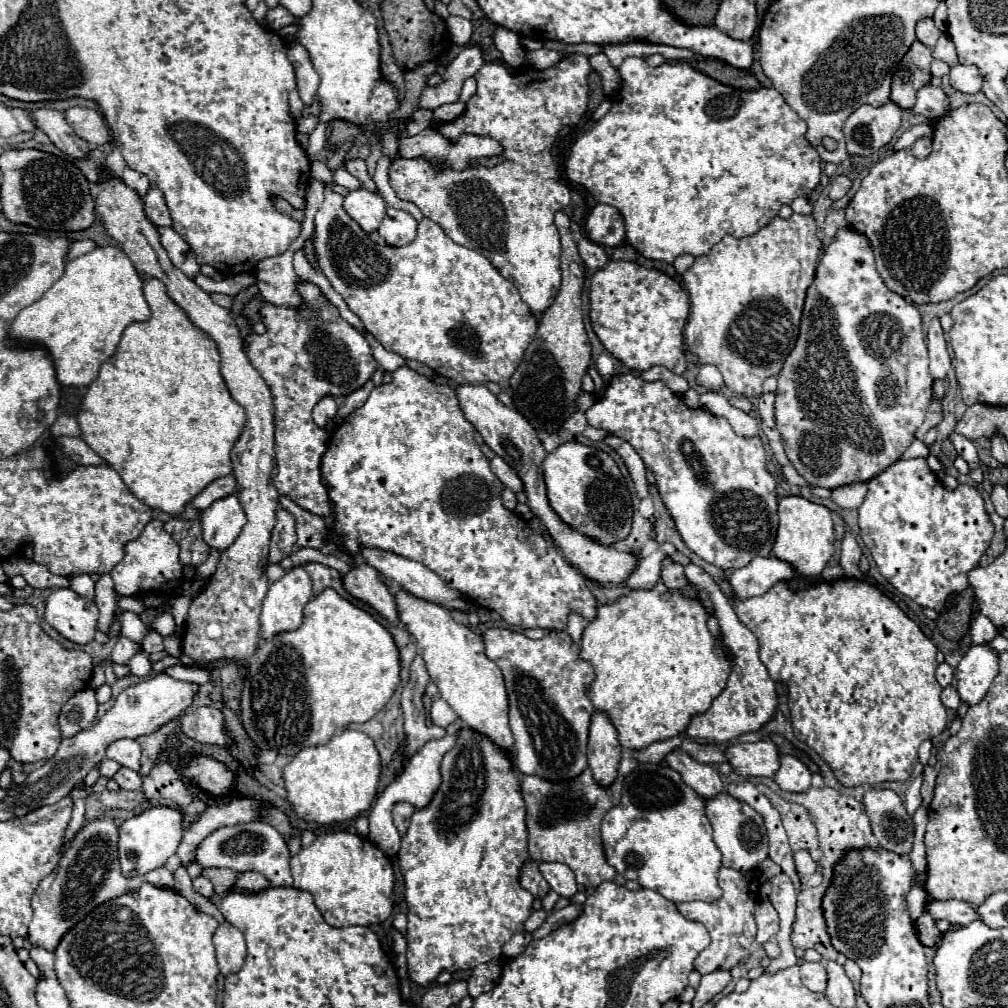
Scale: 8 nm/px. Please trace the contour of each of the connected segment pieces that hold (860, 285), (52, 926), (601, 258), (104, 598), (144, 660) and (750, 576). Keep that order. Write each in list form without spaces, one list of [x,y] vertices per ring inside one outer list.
[[[852,228],[838,230],[836,236],[834,236],[834,242],[822,250],[820,264],[818,264],[818,270],[816,270],[816,280],[812,282],[812,286],[808,288],[808,294],[806,294],[804,314],[802,314],[802,324],[800,324],[800,336],[796,340],[794,350],[786,358],[780,376],[778,376],[776,428],[782,434],[784,448],[786,448],[786,454],[790,458],[792,466],[796,468],[796,472],[808,484],[822,486],[822,488],[828,488],[828,490],[832,490],[836,486],[842,486],[842,484],[852,484],[852,482],[870,480],[872,476],[878,476],[888,466],[892,466],[902,456],[902,452],[912,444],[914,432],[924,422],[924,416],[926,416],[926,410],[928,410],[928,404],[930,404],[930,398],[932,398],[932,382],[934,380],[932,380],[929,372],[928,350],[926,350],[926,340],[924,340],[924,332],[922,332],[920,312],[906,298],[888,290],[888,286],[884,284],[884,280],[876,272],[874,252],[870,248],[870,242]]]
[[[96,818],[82,826],[82,830],[64,850],[54,872],[40,882],[40,886],[32,896],[34,916],[28,926],[28,942],[32,946],[40,946],[48,952],[54,952],[56,944],[60,944],[60,940],[64,938],[64,932],[68,932],[68,928],[84,920],[84,916],[88,916],[92,908],[112,898],[124,896],[128,892],[136,892],[136,888],[140,888],[140,884],[144,882],[156,888],[174,886],[172,872],[166,866],[156,868],[144,876],[124,876],[120,872],[116,844],[118,844],[118,828],[110,818]]]
[[[582,238],[582,240],[578,242],[578,252],[580,252],[584,264],[586,264],[590,270],[594,270],[594,272],[600,270],[600,268],[604,268],[604,264],[610,262],[610,258],[606,256],[606,252],[604,252],[596,242],[592,242],[592,240],[588,240],[588,238]]]
[[[102,574],[100,580],[96,582],[96,596],[94,596],[94,602],[100,610],[100,618],[98,618],[98,630],[100,632],[108,632],[108,628],[114,620],[114,614],[116,614],[116,600],[118,600],[118,594],[114,590],[112,576]]]
[[[138,652],[136,656],[132,656],[130,662],[128,662],[128,666],[130,666],[132,674],[140,676],[140,678],[148,676],[152,672],[152,662],[150,662],[150,658],[148,658],[146,652]]]
[[[756,556],[756,558],[752,558],[752,562],[748,566],[734,570],[728,576],[734,596],[738,600],[762,596],[774,584],[784,582],[784,580],[794,580],[794,578],[798,578],[796,570],[788,562],[784,562],[776,556],[766,556],[766,558]]]

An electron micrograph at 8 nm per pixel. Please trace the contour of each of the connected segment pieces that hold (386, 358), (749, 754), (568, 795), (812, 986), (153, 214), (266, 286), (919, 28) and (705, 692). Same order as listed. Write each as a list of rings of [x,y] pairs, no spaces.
[[[366,334],[366,338],[368,338],[368,342],[370,342],[370,346],[372,346],[372,354],[374,354],[374,358],[376,358],[376,362],[384,368],[384,370],[388,370],[388,372],[394,372],[396,368],[400,368],[402,364],[404,364],[404,358],[400,356],[400,354],[394,354],[394,352],[388,352],[388,350],[384,350],[370,334]]]
[[[760,740],[756,744],[732,744],[726,748],[724,754],[732,770],[746,778],[750,776],[772,778],[774,772],[780,768],[778,750],[772,742],[766,740]]]
[[[624,756],[618,768],[618,778],[610,786],[600,786],[592,770],[586,768],[572,780],[552,782],[540,776],[522,776],[522,796],[526,802],[526,826],[528,826],[528,852],[536,862],[562,862],[570,866],[576,882],[582,886],[600,886],[616,876],[616,870],[606,862],[600,838],[600,822],[604,814],[620,802],[622,780],[632,772],[638,762],[632,756]]]
[[[802,962],[800,966],[802,982],[812,992],[824,992],[826,990],[826,968],[822,962]]]
[[[150,188],[144,196],[144,212],[154,226],[172,226],[172,218],[160,188]]]
[[[300,236],[282,256],[264,258],[256,264],[256,286],[258,286],[258,290],[266,302],[272,302],[276,306],[300,306],[302,304],[302,298],[296,292],[296,272],[292,268],[292,254],[298,248],[302,248],[304,240],[306,240],[306,236]]]
[[[924,18],[916,24],[916,38],[926,44],[926,46],[934,46],[936,40],[942,36],[942,32],[936,28],[932,18]]]
[[[662,580],[650,590],[632,590],[614,604],[598,608],[596,618],[582,634],[580,656],[594,666],[596,680],[590,686],[594,708],[604,710],[618,730],[620,744],[628,750],[640,750],[652,742],[672,738],[684,732],[692,716],[704,714],[712,700],[728,682],[730,664],[718,656],[716,638],[706,628],[708,612],[696,598],[686,598],[680,590],[670,590]]]

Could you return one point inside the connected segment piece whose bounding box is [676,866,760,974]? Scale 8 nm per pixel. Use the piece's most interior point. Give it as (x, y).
(730, 920)

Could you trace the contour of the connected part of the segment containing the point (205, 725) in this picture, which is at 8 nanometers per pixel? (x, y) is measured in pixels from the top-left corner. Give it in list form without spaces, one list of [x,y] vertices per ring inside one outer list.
[[[204,706],[204,708],[196,708],[196,710],[188,712],[182,718],[180,728],[188,738],[192,738],[200,744],[228,746],[232,740],[226,736],[222,722],[224,722],[224,716],[218,708]]]

